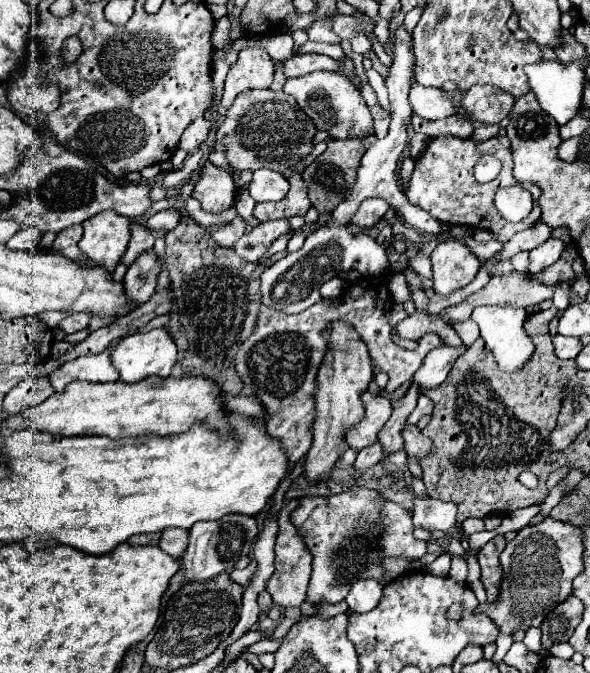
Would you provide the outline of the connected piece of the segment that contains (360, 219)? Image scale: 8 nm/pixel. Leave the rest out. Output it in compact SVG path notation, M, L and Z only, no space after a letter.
M370 198L364 200L360 204L360 208L356 210L356 214L352 216L352 224L356 224L358 228L372 228L380 222L380 218L386 214L388 204L380 198Z

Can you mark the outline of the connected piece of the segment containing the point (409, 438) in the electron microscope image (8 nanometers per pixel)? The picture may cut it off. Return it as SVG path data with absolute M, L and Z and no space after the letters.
M406 426L404 432L402 432L402 436L404 436L404 450L408 452L410 458L416 458L418 462L422 458L426 458L432 452L432 448L434 448L432 446L432 440L426 438L420 432L418 426Z

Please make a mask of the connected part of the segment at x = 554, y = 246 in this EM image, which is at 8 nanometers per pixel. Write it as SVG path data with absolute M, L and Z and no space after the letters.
M550 238L544 244L540 244L538 248L530 250L530 268L528 268L528 272L536 274L536 272L542 272L544 268L552 266L560 258L562 250L564 250L564 242L558 240L558 238Z

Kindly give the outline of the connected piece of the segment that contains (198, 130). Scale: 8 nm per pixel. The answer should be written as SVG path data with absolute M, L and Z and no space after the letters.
M198 118L194 120L182 134L180 138L180 148L188 154L192 154L202 142L206 142L208 138L208 132L210 132L210 122L206 118Z

